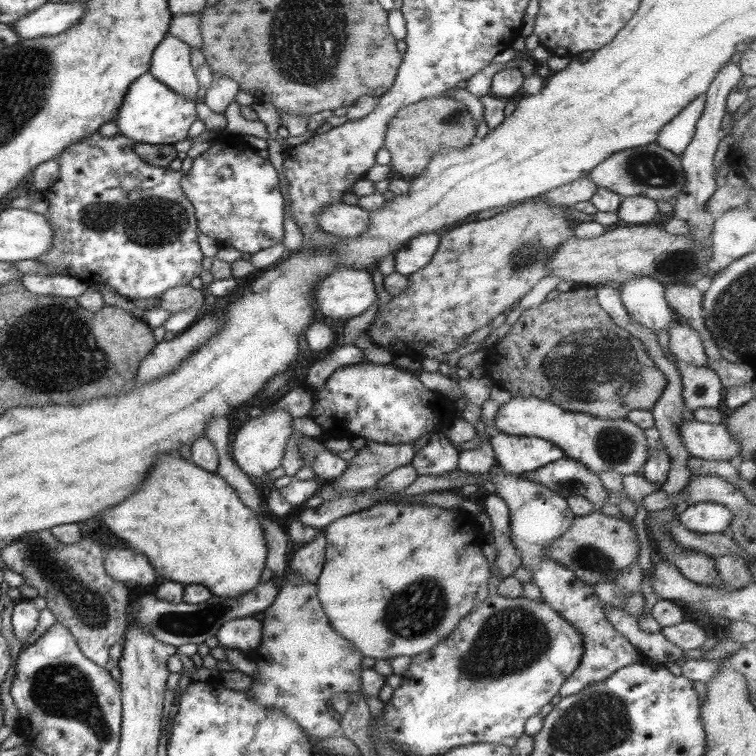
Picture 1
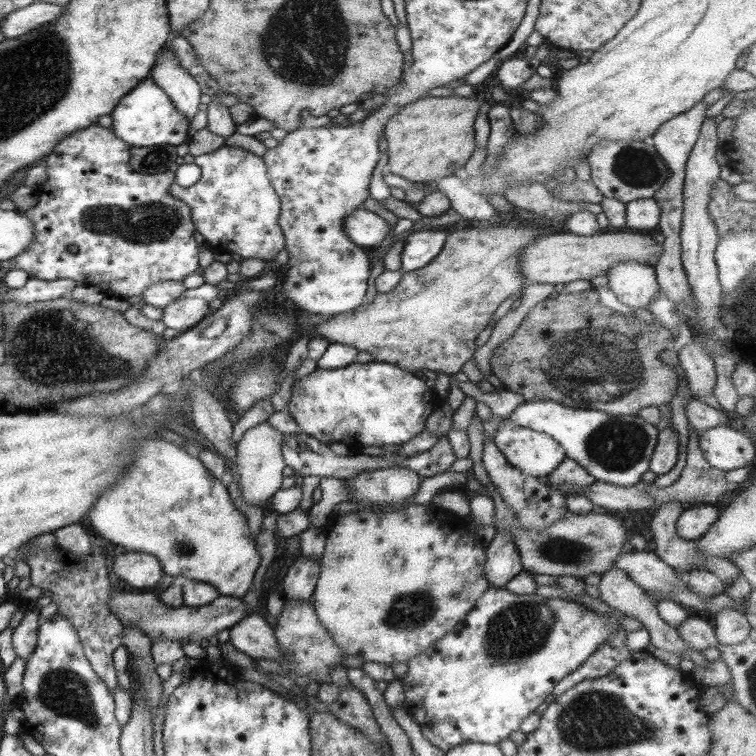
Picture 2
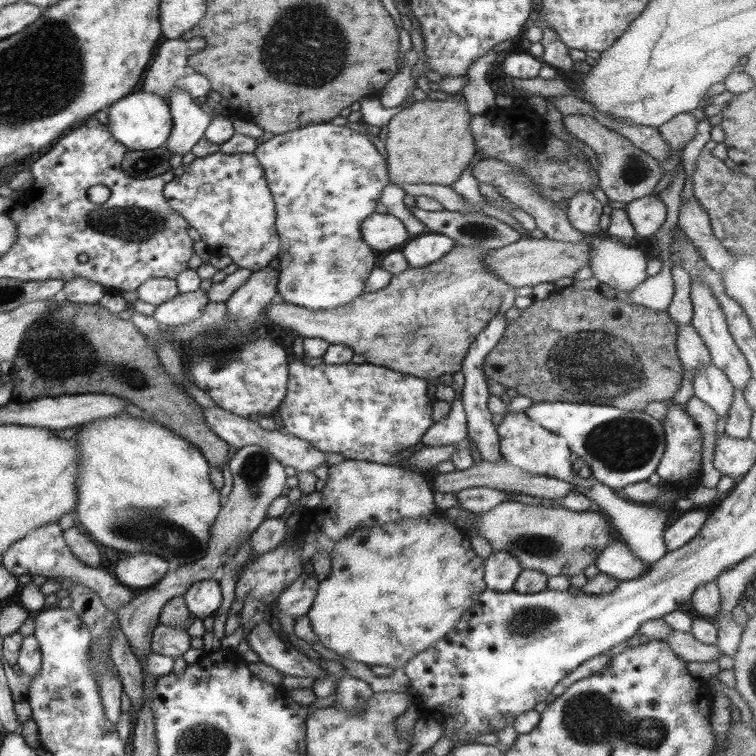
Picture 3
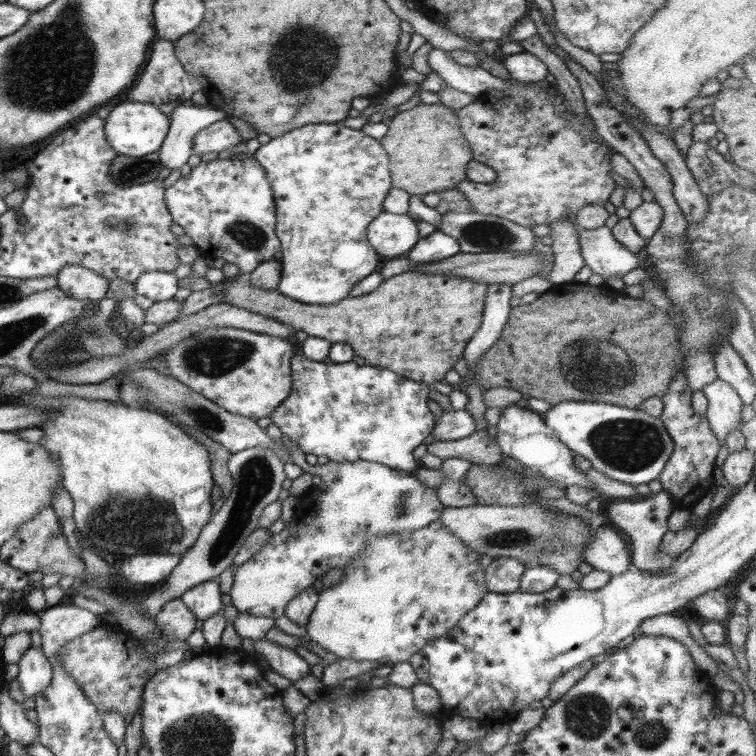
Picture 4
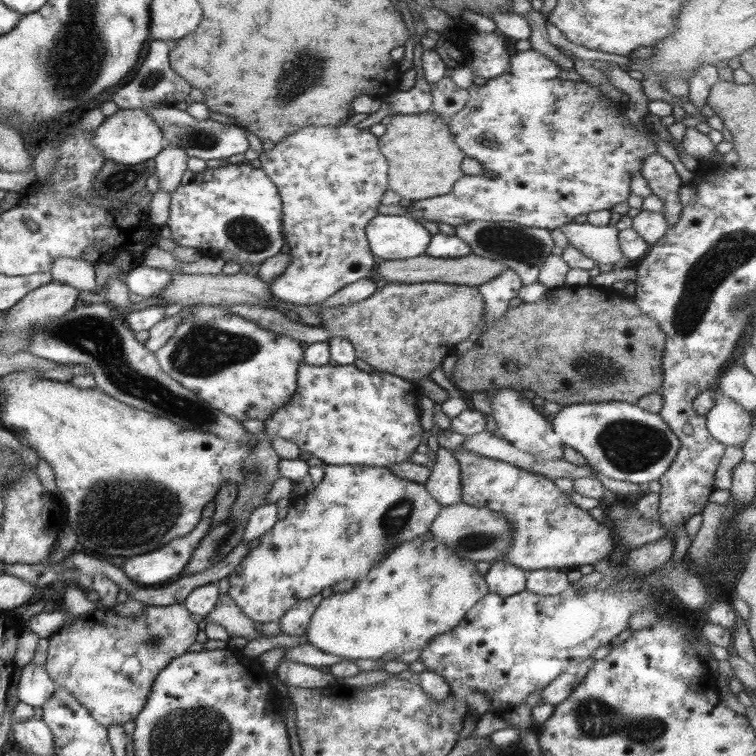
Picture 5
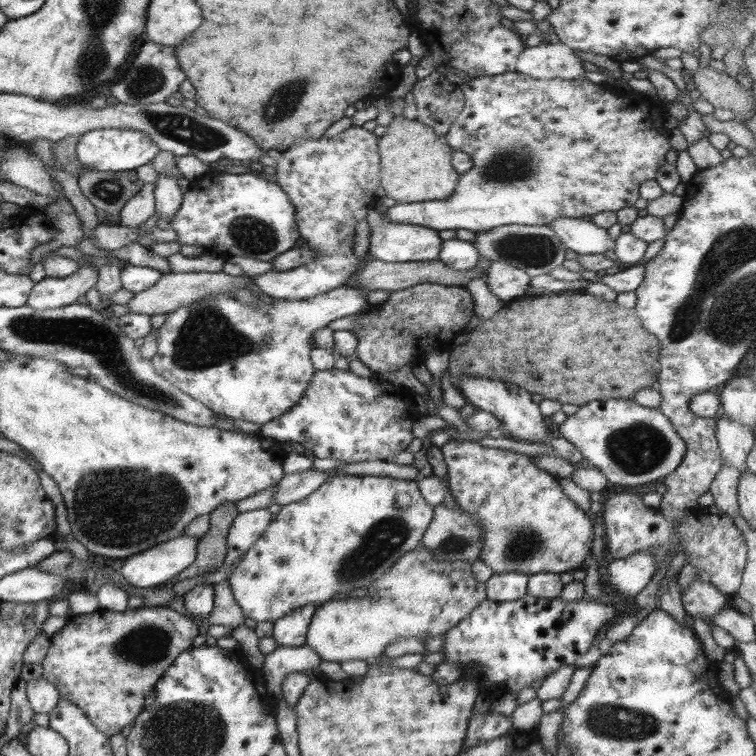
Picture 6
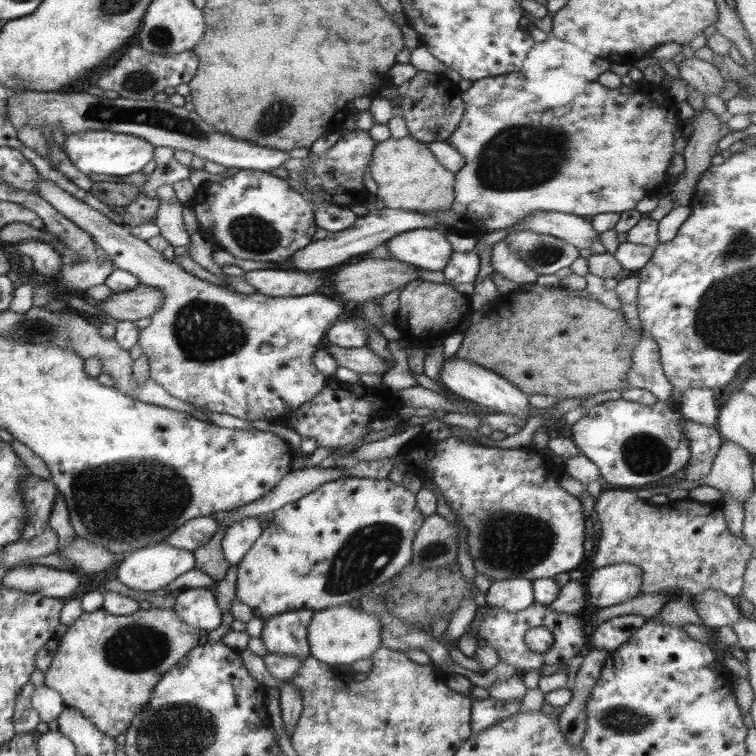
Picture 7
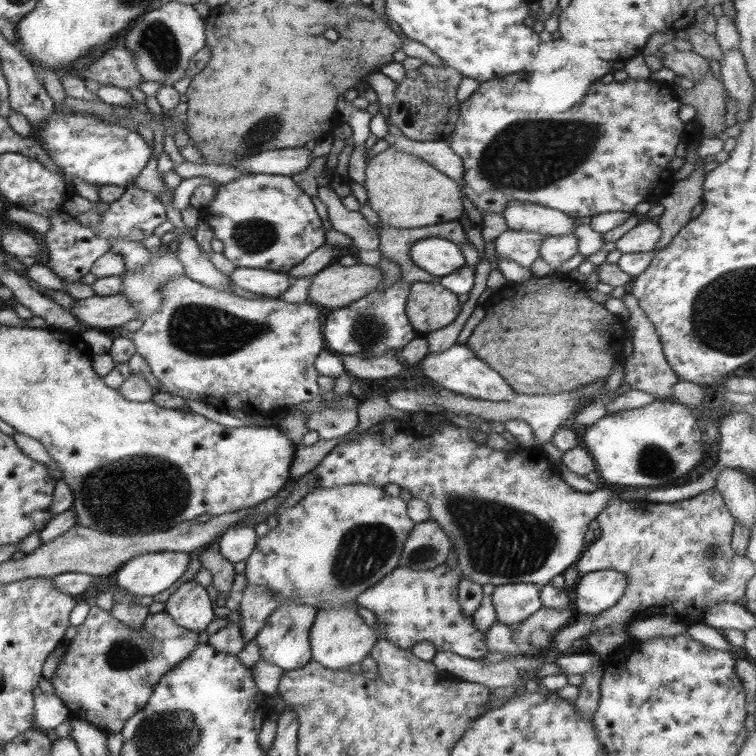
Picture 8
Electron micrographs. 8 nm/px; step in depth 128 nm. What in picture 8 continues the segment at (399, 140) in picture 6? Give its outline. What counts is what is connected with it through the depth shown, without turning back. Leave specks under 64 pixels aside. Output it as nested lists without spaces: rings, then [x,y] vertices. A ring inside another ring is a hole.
[[[386,147],[366,162],[363,187],[369,207],[377,213],[383,228],[419,228],[459,219],[463,199],[453,181],[421,158]]]

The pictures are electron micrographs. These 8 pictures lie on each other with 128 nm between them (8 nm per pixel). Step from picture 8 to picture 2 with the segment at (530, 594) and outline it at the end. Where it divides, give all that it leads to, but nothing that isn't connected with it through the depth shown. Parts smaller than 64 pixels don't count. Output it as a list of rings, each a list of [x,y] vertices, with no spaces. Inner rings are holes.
[[[495,530],[484,551],[486,554],[484,573],[491,586],[502,588],[508,580],[523,571],[518,550],[507,531]]]

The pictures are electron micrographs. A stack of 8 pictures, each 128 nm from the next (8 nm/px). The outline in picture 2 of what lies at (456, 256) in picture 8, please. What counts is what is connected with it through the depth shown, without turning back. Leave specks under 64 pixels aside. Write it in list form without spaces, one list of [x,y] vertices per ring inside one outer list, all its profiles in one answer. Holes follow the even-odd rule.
[[[355,208],[342,220],[342,231],[357,246],[373,251],[389,232],[384,219],[371,211]]]

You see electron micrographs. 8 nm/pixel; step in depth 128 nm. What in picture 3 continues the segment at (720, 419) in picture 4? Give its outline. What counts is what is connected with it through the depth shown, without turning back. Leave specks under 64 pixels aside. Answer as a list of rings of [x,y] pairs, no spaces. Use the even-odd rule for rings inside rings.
[[[710,362],[704,367],[695,369],[691,386],[693,396],[708,405],[711,410],[715,412],[717,418],[727,416],[727,408],[731,408],[732,386],[728,381],[728,378],[721,372],[721,370],[719,370],[719,368],[717,368],[717,366]]]

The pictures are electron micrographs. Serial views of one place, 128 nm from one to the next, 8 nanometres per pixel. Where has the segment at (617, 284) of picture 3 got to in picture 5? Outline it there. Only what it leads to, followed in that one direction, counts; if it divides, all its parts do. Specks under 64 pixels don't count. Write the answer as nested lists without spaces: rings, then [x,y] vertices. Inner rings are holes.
[[[573,221],[558,227],[565,235],[567,242],[583,256],[591,259],[595,265],[606,265],[619,262],[623,253],[618,245],[618,230],[613,225],[591,226]]]

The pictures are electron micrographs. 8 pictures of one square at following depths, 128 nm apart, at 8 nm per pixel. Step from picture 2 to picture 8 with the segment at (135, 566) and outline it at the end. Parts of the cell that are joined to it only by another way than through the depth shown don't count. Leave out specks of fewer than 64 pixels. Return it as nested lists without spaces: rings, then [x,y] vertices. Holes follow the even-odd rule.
[[[151,551],[136,555],[115,571],[116,586],[137,597],[151,598],[169,588],[187,566],[187,553]]]

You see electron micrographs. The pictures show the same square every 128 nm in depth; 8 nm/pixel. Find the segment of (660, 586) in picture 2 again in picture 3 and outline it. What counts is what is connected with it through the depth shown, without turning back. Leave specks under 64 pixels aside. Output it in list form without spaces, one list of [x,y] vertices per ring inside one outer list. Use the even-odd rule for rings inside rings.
[[[616,540],[601,551],[594,564],[599,573],[609,575],[618,581],[639,578],[650,567],[650,564],[639,560],[625,543]]]

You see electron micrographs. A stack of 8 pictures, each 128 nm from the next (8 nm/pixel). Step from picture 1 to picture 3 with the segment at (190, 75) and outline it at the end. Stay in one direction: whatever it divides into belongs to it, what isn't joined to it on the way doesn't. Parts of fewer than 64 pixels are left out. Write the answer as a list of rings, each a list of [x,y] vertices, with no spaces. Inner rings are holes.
[[[185,89],[169,91],[167,103],[172,128],[163,148],[171,156],[183,156],[191,152],[193,145],[203,136],[212,115],[204,113],[199,105],[195,105],[192,96]]]

